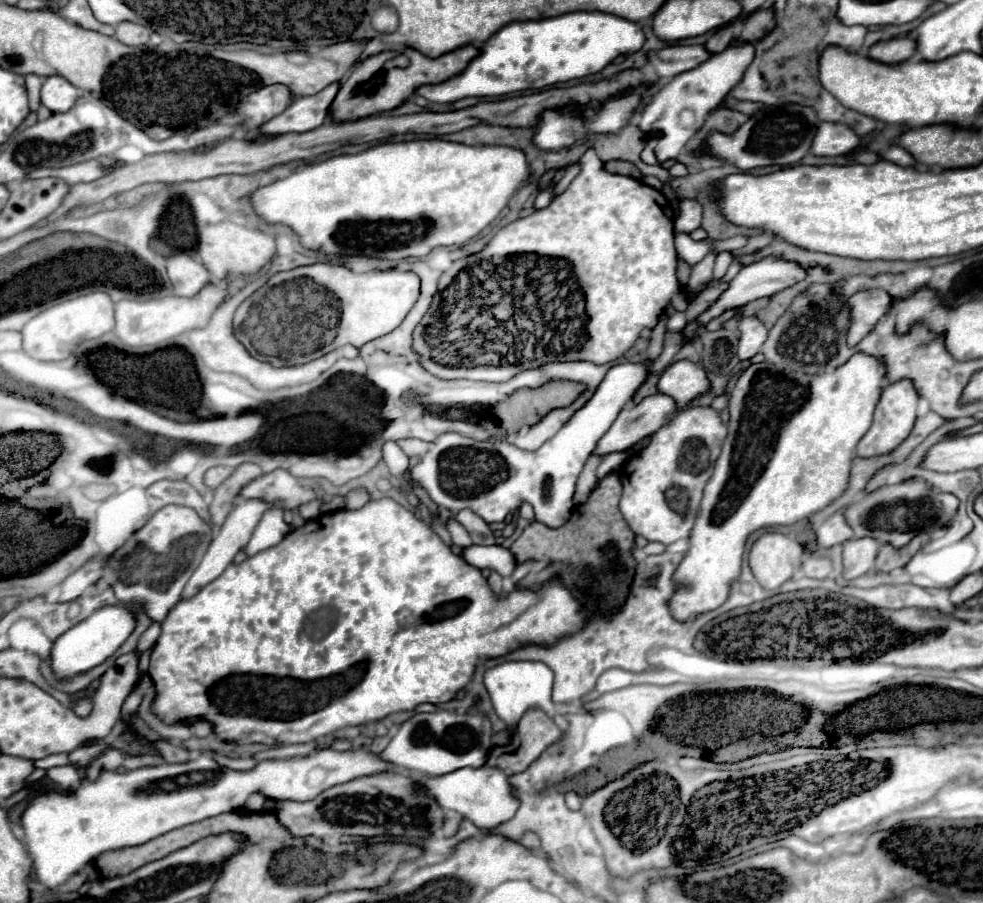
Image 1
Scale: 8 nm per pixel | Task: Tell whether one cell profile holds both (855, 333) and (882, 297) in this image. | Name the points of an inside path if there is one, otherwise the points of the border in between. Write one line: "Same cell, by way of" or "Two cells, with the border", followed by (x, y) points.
Same cell, by way of (867, 316)

